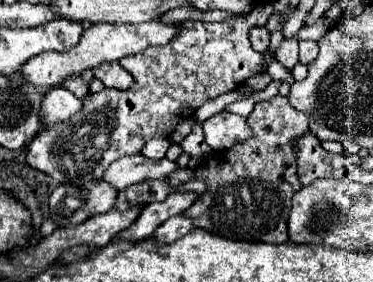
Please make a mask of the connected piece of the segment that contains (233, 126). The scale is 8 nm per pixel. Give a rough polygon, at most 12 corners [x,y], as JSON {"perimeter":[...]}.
{"perimeter":[[221,111],[203,121],[207,145],[225,151],[253,135],[247,119]]}

